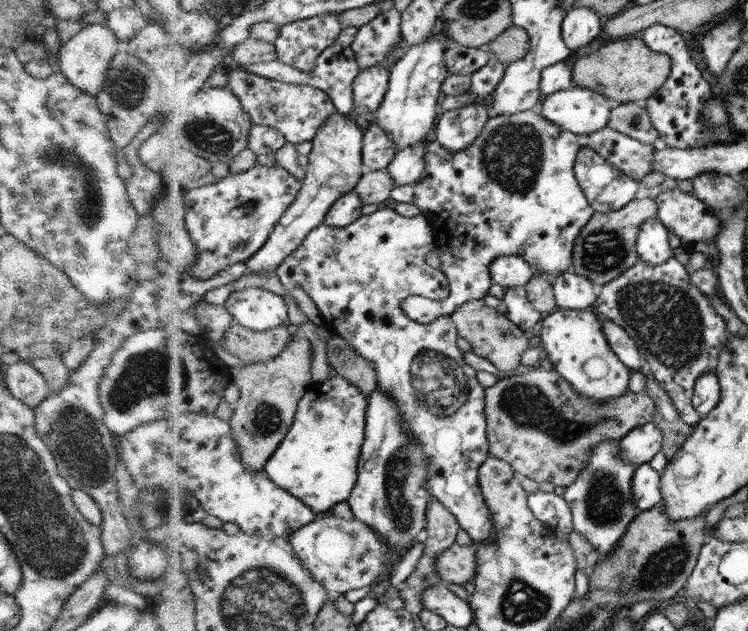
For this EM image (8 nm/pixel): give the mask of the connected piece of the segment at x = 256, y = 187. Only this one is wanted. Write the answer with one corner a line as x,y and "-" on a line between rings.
257,165
247,172
228,176
226,179
212,179
206,183
189,188
185,202
187,205
187,228
200,250
201,258
190,272
198,279
208,281
218,277
222,272
239,263
248,263
273,237
278,224
289,213
303,190
303,182
295,178
282,166

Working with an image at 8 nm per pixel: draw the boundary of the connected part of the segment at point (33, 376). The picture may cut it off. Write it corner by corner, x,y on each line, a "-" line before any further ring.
22,360
6,366
4,384
14,398
32,409
36,409
51,392
49,384
33,364

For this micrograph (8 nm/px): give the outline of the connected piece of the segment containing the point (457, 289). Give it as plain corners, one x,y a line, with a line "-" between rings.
532,108
511,116
501,115
488,119
484,129
480,132
478,138
476,138
476,141
461,152
450,154
444,147
440,146
440,143
433,141
427,147
425,153
425,171
427,172
425,178
416,185
396,186
391,198
394,199
398,205
403,203
416,204
420,208
420,212
426,216
426,218
432,218
432,230
434,231
434,238
436,240
435,248
441,263
441,271
444,272
449,280
449,297
442,301
436,301
435,299
425,298
422,295
413,295
404,303
403,310
406,312
406,315
414,321
426,325
432,323
440,316
451,316
460,306
465,305
466,302
473,301
474,299
483,300
489,294
489,289
493,284
492,272
490,272
489,267
501,256
520,255
521,258
526,259
531,264
536,273
540,271
550,279
570,270
574,242
576,241
576,238
578,238
580,230
588,224
594,214
593,208
590,207
589,200
586,199
580,184
577,182
576,163
579,154
582,150
592,150
596,155
602,156
608,163
617,167
624,175
628,175
629,178
640,181
641,178
654,171
652,163
653,153
656,151
656,148
657,146
640,143
637,139
624,135
622,132
613,130
612,127
608,126
602,128
602,130
598,130
597,133
590,135
574,135
572,132
562,130
556,123
549,122
548,119
545,119
544,115
538,113
537,109

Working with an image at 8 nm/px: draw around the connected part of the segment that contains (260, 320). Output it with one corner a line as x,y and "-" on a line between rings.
262,288
233,292
226,306
237,323
254,331
270,331
291,319
286,298

